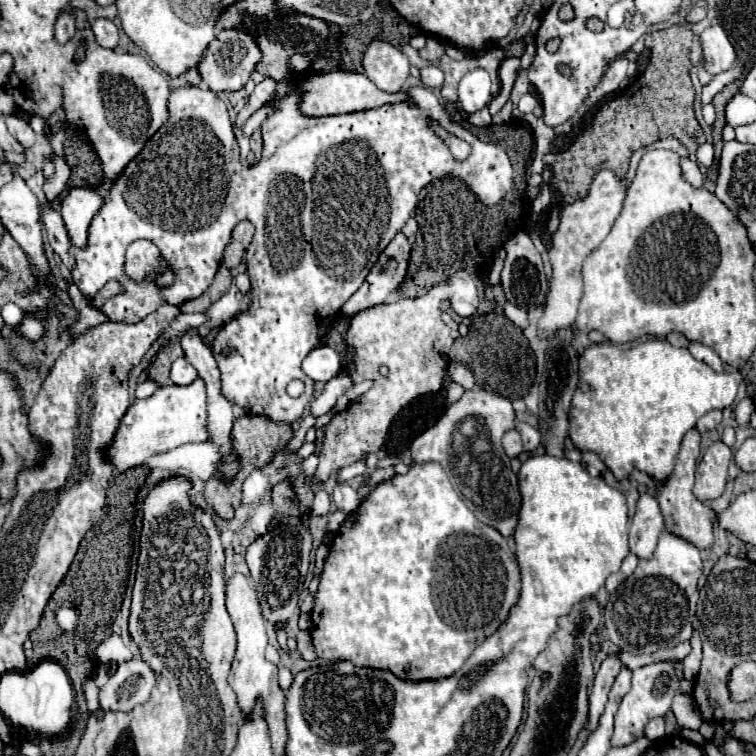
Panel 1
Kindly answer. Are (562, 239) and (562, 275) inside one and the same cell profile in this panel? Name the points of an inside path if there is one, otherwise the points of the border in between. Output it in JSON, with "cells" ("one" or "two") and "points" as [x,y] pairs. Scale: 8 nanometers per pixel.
{"cells":"one","points":[[560,257]]}

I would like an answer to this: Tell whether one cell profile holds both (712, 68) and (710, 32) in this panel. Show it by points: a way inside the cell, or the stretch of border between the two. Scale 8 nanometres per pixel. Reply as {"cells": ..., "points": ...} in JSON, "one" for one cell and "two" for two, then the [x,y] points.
{"cells":"one","points":[[716,67]]}

